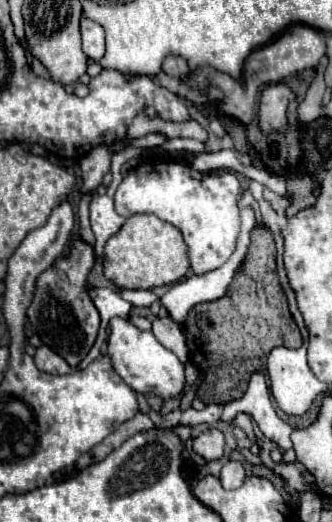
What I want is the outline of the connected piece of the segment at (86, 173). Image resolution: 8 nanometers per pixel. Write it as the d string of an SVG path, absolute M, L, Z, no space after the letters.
M98 144L86 154L86 158L80 160L84 192L92 192L100 186L104 174L110 170L110 160L112 160L112 148L108 144Z

